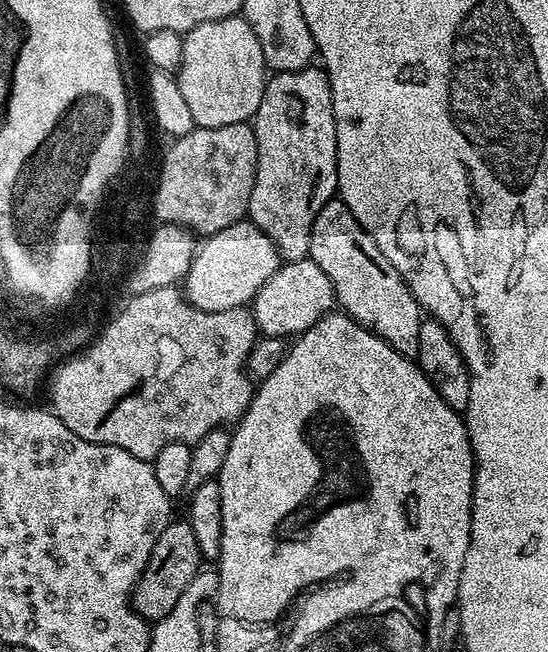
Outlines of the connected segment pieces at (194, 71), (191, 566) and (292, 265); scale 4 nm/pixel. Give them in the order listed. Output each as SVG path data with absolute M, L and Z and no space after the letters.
M243 15L200 24L184 36L182 58L175 78L195 127L217 128L243 124L255 117L262 102L266 83L262 46Z
M173 519L162 530L154 550L150 554L150 562L146 562L144 573L136 581L136 587L130 597L132 607L139 612L145 620L155 622L166 618L174 606L178 606L178 598L186 596L186 586L195 580L196 575L202 571L202 557L198 548L198 538L189 526L187 519Z
M305 258L281 263L252 299L250 311L256 320L257 329L263 335L295 338L333 311L335 304L336 295L330 278L322 274L312 259Z

